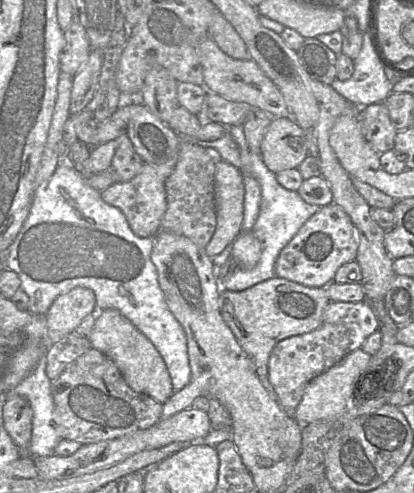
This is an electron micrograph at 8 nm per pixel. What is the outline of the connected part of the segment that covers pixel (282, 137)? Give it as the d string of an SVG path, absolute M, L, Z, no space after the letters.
M291 116L274 117L261 144L261 157L273 173L297 168L308 155L303 129Z

